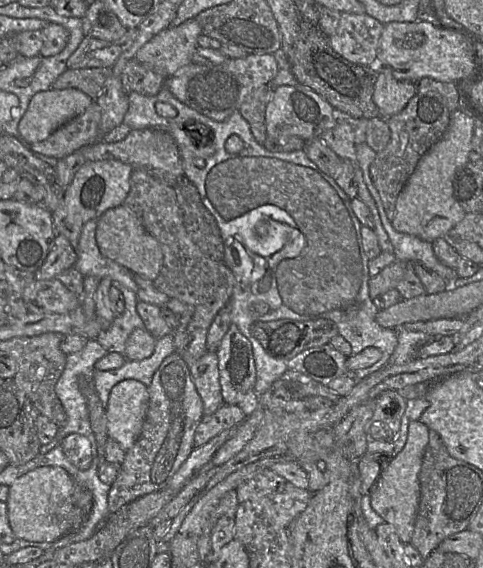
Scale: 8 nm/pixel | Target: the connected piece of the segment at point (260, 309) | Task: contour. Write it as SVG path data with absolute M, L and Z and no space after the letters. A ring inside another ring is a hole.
M165 86L156 95L130 92L128 100L128 109L123 123L131 129L159 129L174 138L179 149L184 175L196 186L204 206L217 222L224 243L223 262L235 277L235 286L228 302L230 321L231 324L237 325L252 345L256 368L255 392L262 395L271 390L273 382L286 370L290 370L286 361L268 354L253 336L251 326L255 322L280 319L309 321L323 318L330 320L336 324L338 334L351 345L352 355L368 347L375 347L382 352L378 362L355 373L357 381L386 366L397 347L398 331L393 328L384 328L376 322L375 317L379 309L369 295L369 259L363 249L361 234L355 232L352 223L351 211L353 210L350 199L335 179L321 171L308 158L304 150L293 152L267 150L255 140L248 122L239 110L225 121L218 122L180 102ZM157 102L171 104L176 108L177 115L175 117L159 115L156 111ZM207 136L212 138L209 143L204 144ZM264 218L272 218L275 221L272 223L272 228L277 238L285 238L284 246L271 256L261 248L259 236L255 231L257 224L264 223L261 221ZM252 254L264 257L266 268L254 265Z

